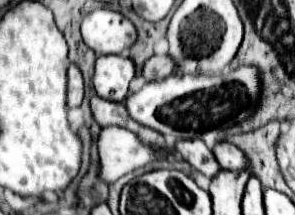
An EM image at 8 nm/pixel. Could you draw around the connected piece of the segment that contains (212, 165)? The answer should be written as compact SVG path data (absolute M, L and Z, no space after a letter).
M186 140L186 142L176 142L176 150L180 156L198 172L202 172L208 178L214 178L218 174L220 166L214 158L214 152L202 142L202 140Z

